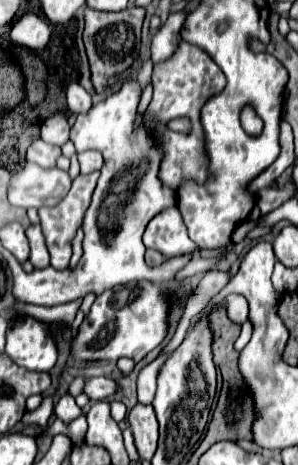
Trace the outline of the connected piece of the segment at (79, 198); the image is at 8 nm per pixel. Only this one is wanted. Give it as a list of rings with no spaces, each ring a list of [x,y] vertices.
[[[92,172],[92,174],[78,174],[74,180],[72,180],[72,188],[70,192],[66,194],[64,200],[60,200],[56,206],[52,208],[40,208],[38,210],[38,216],[40,216],[40,226],[42,226],[42,234],[46,238],[46,246],[48,246],[48,252],[52,256],[52,268],[56,270],[66,270],[68,268],[68,262],[70,262],[70,256],[72,256],[72,248],[70,248],[70,240],[76,236],[76,230],[80,228],[82,224],[82,218],[84,218],[84,212],[86,208],[90,206],[90,198],[92,198],[92,192],[96,188],[96,180],[98,180],[100,172]]]

